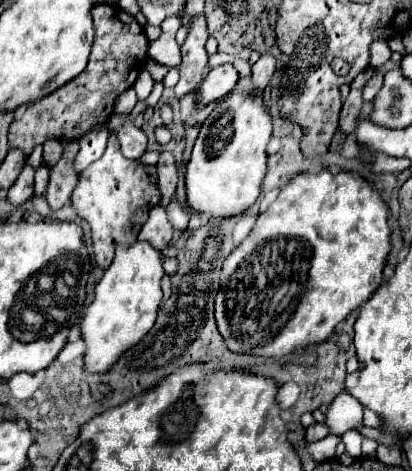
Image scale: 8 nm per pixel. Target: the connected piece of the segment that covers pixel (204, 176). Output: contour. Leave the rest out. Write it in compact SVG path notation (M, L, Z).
M231 94L217 102L215 110L203 122L185 170L187 204L205 220L223 220L247 212L257 196L265 176L265 146L271 138L271 116L263 100L253 94Z

